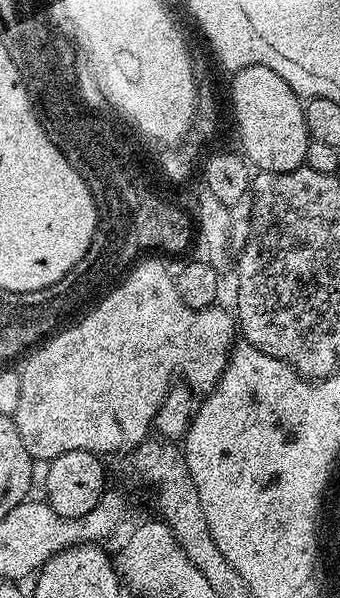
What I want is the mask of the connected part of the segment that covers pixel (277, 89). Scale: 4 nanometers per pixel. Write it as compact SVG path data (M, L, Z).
M256 64L234 73L230 79L229 108L231 100L242 155L260 172L288 172L304 167L309 143L304 101L291 89L289 82L269 70L269 66Z

